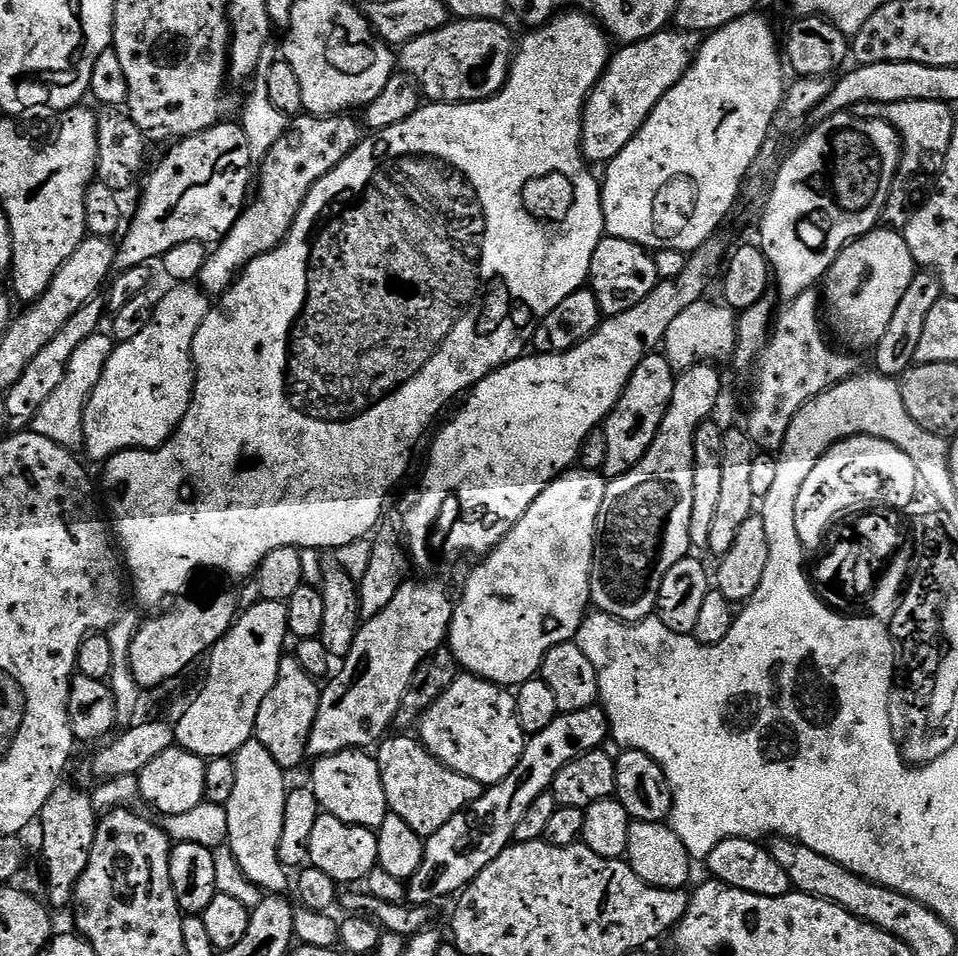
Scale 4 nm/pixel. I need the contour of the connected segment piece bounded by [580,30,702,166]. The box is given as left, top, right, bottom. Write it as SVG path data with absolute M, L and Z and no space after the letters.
M665 30L656 32L650 38L639 40L633 44L623 45L620 53L613 55L608 62L608 71L601 76L584 107L584 121L582 122L582 142L584 159L593 165L607 165L621 150L638 134L638 130L646 122L646 118L662 102L662 98L686 74L686 70L701 55L702 36L698 32L681 32L679 30Z

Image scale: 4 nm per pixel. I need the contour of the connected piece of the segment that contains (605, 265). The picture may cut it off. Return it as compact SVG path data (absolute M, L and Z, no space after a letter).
M605 235L594 250L588 279L592 293L598 298L600 311L605 317L617 316L638 306L638 302L642 302L642 298L651 294L661 281L656 261L649 249L634 242L626 242L626 238L614 238L609 235Z

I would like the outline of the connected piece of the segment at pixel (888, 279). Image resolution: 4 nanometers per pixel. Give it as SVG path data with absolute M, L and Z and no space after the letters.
M877 227L847 244L822 281L822 312L826 317L827 327L831 335L833 332L842 343L849 344L852 348L875 349L890 326L890 318L894 318L894 310L898 310L898 302L902 302L902 294L906 294L912 277L918 271L918 265L913 260L912 251L906 246L903 235L884 227Z

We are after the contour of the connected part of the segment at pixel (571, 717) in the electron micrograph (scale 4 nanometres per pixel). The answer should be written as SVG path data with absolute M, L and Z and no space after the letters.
M603 707L559 713L546 730L525 743L518 766L510 770L501 784L491 785L471 808L454 814L442 830L424 840L422 864L406 884L407 903L412 906L436 906L439 900L452 895L455 897L472 885L478 874L482 874L482 870L486 870L486 866L490 866L490 862L494 862L494 858L498 858L498 854L505 852L513 843L522 814L530 810L534 798L551 789L552 779L558 770L582 758L587 752L603 749L604 743L609 743L609 740L608 715Z

